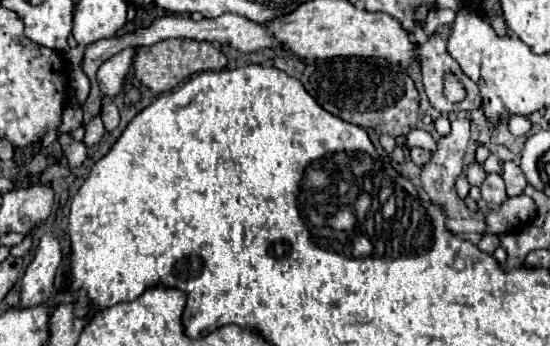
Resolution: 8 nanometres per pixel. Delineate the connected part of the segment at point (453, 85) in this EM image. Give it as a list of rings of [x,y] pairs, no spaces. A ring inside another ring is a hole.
[[[450,71],[444,75],[444,93],[450,95],[450,101],[454,101],[454,103],[458,103],[458,101],[462,101],[466,97],[462,81]]]

